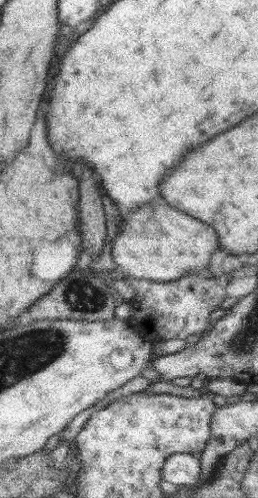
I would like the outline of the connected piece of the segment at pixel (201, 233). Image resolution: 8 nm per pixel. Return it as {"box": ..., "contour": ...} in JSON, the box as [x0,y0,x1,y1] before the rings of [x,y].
{"box":[112,198,219,282],"contour":[[[155,198],[148,204],[143,204],[139,209],[135,208],[135,210],[121,213],[121,217],[123,218],[123,225],[121,226],[121,231],[118,233],[118,236],[116,236],[114,241],[112,241],[112,256],[117,266],[121,266],[123,271],[130,277],[146,279],[149,281],[174,282],[183,276],[202,273],[209,265],[212,255],[219,249],[218,236],[216,236],[216,232],[214,232],[214,228],[212,228],[212,226],[208,226],[208,224],[204,224],[204,222],[200,222],[200,220],[196,220],[196,218],[192,218],[192,216],[188,216],[188,214],[184,214],[184,212],[176,210],[176,208],[172,208],[170,204],[166,204],[166,200],[164,200],[164,198]]]}

